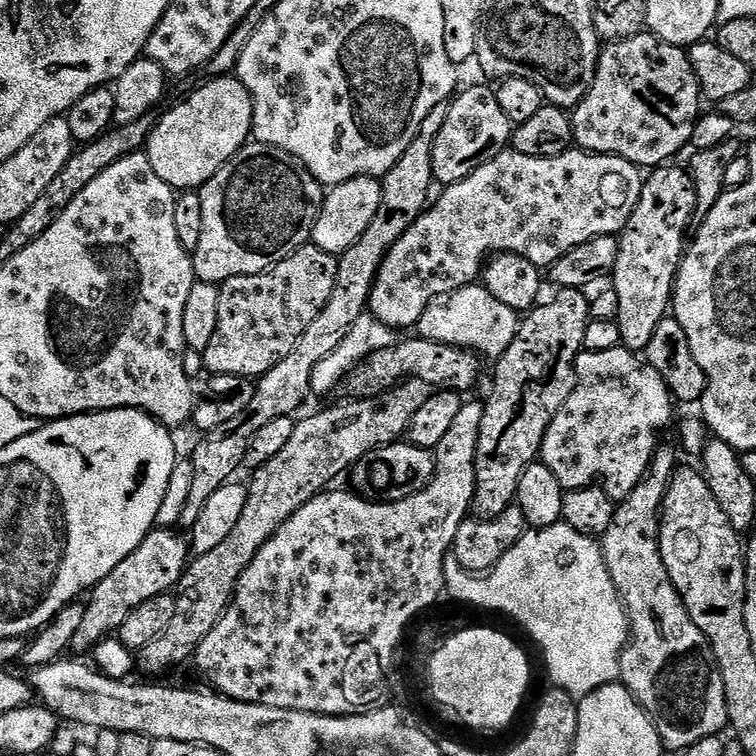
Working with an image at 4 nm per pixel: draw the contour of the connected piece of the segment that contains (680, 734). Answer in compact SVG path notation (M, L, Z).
M667 442L661 443L642 482L625 500L617 503L614 522L610 522L610 530L606 530L599 545L604 551L604 561L610 570L610 578L624 601L630 625L628 643L620 654L619 683L630 690L630 694L648 713L652 725L658 730L661 745L667 751L669 748L670 751L680 754L684 749L694 746L694 742L702 742L702 738L720 736L728 723L728 711L726 690L722 686L722 674L718 670L714 650L710 650L706 634L702 634L702 630L694 626L694 618L690 618L684 599L678 594L674 582L670 582L670 574L666 574L666 562L662 562L660 511L677 467L675 450Z

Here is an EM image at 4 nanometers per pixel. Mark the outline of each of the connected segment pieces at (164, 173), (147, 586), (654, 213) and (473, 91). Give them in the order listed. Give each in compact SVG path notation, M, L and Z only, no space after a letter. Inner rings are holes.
M235 75L217 76L205 79L201 88L196 88L181 104L176 104L161 120L155 121L151 134L148 135L146 155L150 166L154 166L154 174L162 178L173 190L199 190L204 187L234 154L243 150L252 136L252 119L254 106L246 86L237 80Z
M156 528L149 532L138 550L122 558L122 562L118 562L118 566L114 566L114 570L110 570L110 574L91 589L84 607L82 626L78 626L78 634L74 634L73 653L91 653L97 644L119 633L122 622L130 618L130 610L138 610L142 602L150 602L150 598L155 596L169 595L179 585L190 563L189 541L185 537L183 540L179 534L170 528Z
M657 166L647 173L638 206L630 214L624 231L619 233L618 262L614 262L614 270L610 277L610 285L612 284L613 290L616 291L614 319L620 328L621 345L637 354L648 349L650 338L654 338L654 330L669 315L676 287L676 275L680 269L680 261L684 258L686 245L690 240L690 229L696 216L696 191L692 173L687 167L672 167Z
M476 84L473 88L468 88L464 93L462 92L448 104L446 122L442 122L442 130L438 130L438 138L434 142L432 178L440 186L457 184L462 178L474 174L474 170L478 170L478 166L493 160L497 154L509 147L514 131L512 121L506 118L506 114L502 114L502 106L498 106L498 98L491 87L488 89Z

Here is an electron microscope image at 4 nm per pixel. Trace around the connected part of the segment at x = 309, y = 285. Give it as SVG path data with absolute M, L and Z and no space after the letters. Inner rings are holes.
M309 242L262 274L225 280L219 285L218 327L202 353L211 375L259 378L274 370L298 346L306 326L322 314L337 279L337 257Z

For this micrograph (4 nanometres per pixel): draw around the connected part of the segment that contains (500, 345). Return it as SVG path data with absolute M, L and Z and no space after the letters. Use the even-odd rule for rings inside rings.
M474 283L435 300L422 314L415 331L425 340L468 348L477 356L481 358L489 356L489 361L495 362L502 354L506 354L510 342L514 342L516 333L520 331L521 323L521 317L514 309L505 306L503 302L498 302L498 298L490 294L490 290L486 290L479 283Z

